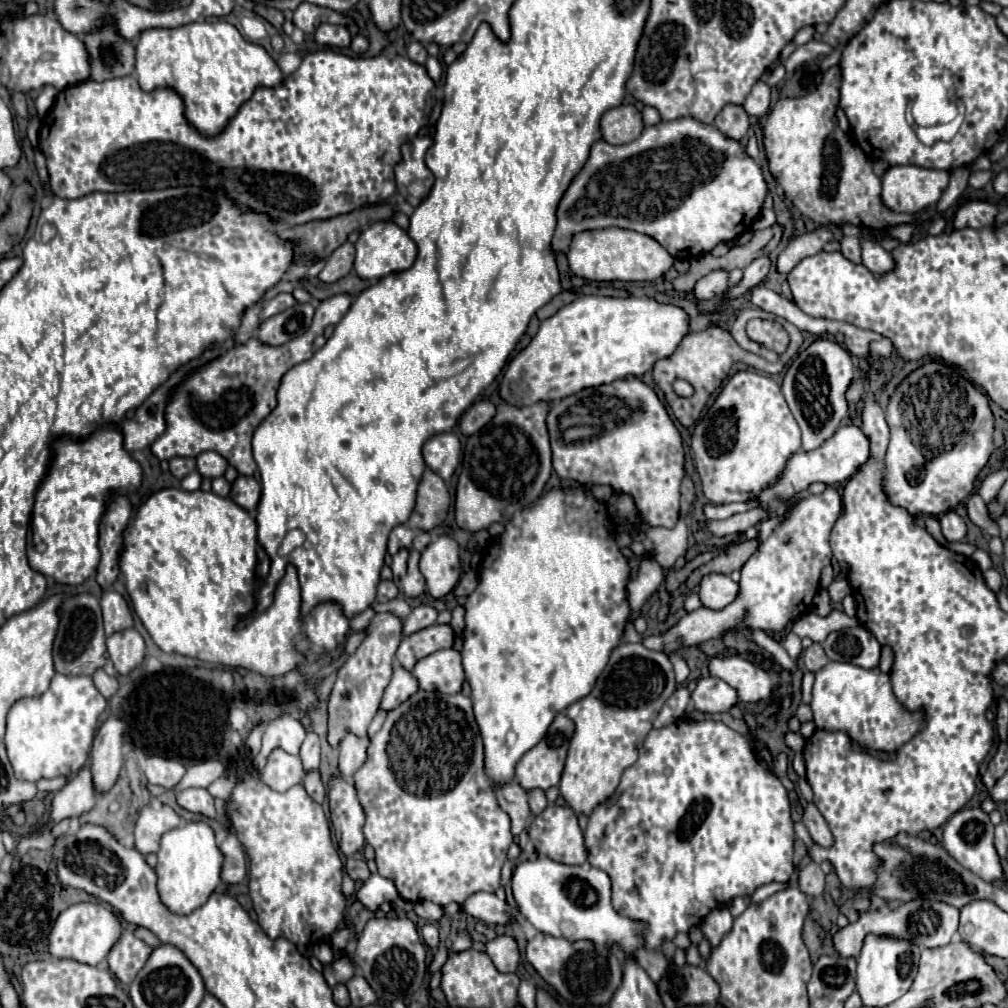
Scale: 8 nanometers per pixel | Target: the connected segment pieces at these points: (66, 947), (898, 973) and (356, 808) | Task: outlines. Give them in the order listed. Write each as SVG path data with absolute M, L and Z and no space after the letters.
M77 903L57 917L53 933L49 937L49 953L53 957L75 959L87 965L99 965L107 957L111 947L119 941L121 931L121 921L109 907L101 903Z
M865 937L865 945L857 957L857 991L863 999L863 1005L885 1007L899 999L911 987L917 965L921 957L921 947L913 945L911 941L901 941L897 937Z
M343 777L331 779L329 807L331 807L331 823L335 829L339 849L345 857L351 857L357 851L361 851L365 845L365 837L363 837L365 813L351 781Z

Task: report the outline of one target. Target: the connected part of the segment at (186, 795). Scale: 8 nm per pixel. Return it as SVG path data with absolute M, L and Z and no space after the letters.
M183 789L177 795L177 803L191 811L191 813L199 813L203 817L215 819L215 805L213 805L213 797L209 795L207 789Z

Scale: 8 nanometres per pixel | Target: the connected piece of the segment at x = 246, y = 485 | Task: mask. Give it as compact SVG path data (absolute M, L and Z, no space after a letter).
M239 475L233 481L233 489L231 489L229 497L245 511L253 511L261 499L261 485L253 477Z

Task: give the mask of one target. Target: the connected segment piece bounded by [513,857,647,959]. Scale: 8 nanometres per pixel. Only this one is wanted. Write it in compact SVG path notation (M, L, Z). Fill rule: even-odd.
M549 857L519 863L513 873L513 895L517 901L519 917L529 921L537 931L563 937L567 941L593 941L597 945L617 945L627 959L633 959L639 947L645 947L643 921L621 917L611 905L611 883L605 871L597 867L565 865ZM571 889L571 891L569 891ZM575 897L575 901L571 899Z

